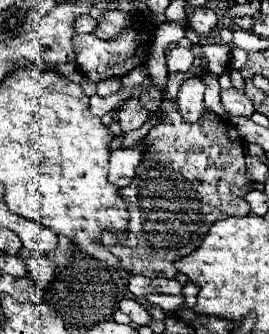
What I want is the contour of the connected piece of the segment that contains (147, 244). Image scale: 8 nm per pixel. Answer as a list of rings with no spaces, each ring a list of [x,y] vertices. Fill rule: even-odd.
[[[164,97],[160,113],[164,115],[162,125],[154,127],[146,135],[146,155],[136,167],[136,175],[128,187],[120,189],[120,195],[128,207],[128,239],[122,243],[110,233],[104,235],[104,245],[122,261],[122,269],[130,275],[146,277],[174,277],[176,269],[172,267],[178,259],[194,253],[202,243],[202,237],[208,233],[210,225],[218,219],[230,215],[250,213],[250,205],[244,199],[252,187],[252,177],[246,169],[246,143],[238,131],[228,121],[216,121],[210,115],[198,123],[186,123],[178,115],[178,105]]]

